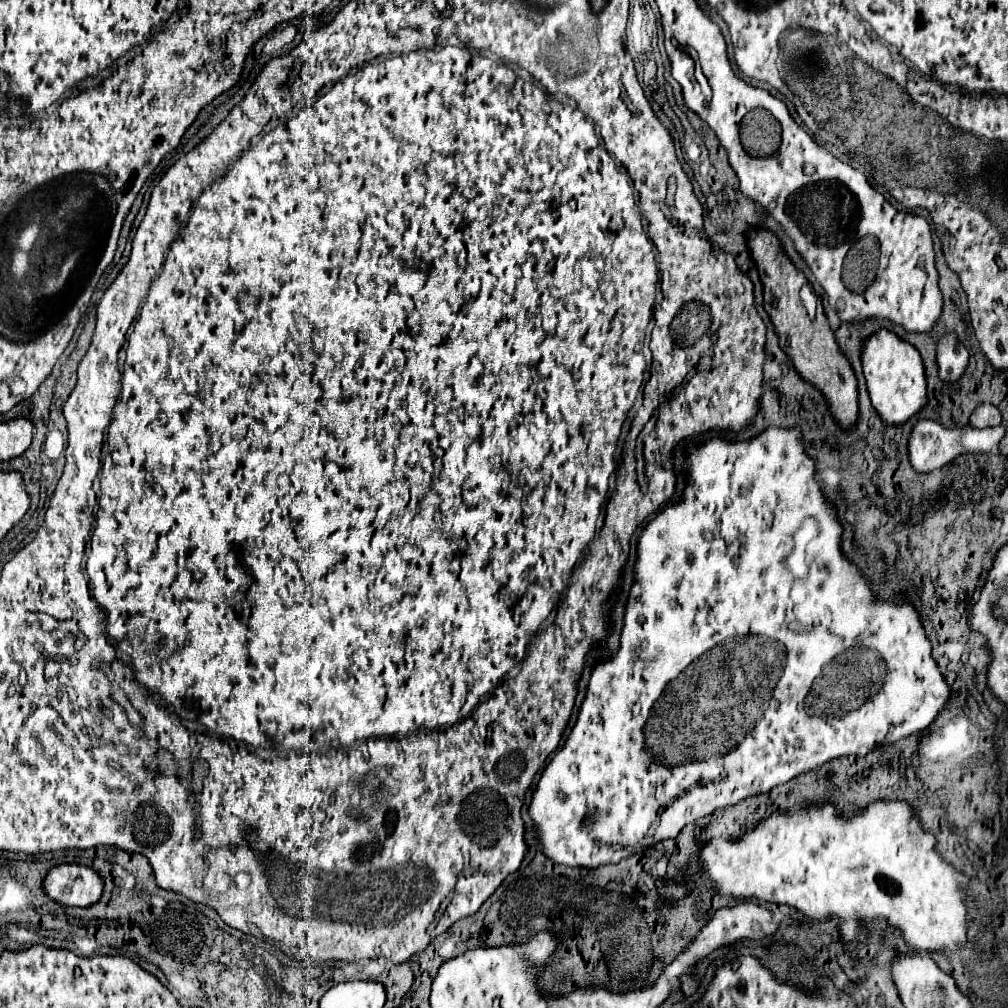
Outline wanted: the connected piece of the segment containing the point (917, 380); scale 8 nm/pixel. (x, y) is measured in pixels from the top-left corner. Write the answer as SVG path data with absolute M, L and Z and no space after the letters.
M887 330L873 334L863 348L863 374L871 402L885 426L903 426L927 406L927 382L919 352Z

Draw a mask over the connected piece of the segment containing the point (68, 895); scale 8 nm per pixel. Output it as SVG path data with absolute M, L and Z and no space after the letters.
M61 864L53 868L43 882L45 892L55 902L77 908L87 908L99 902L103 886L103 878L91 866L81 864Z

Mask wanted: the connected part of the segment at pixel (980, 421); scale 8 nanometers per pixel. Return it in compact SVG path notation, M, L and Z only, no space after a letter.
M981 404L979 408L975 408L969 424L977 430L981 430L983 426L999 426L1001 424L1001 412L991 404Z

